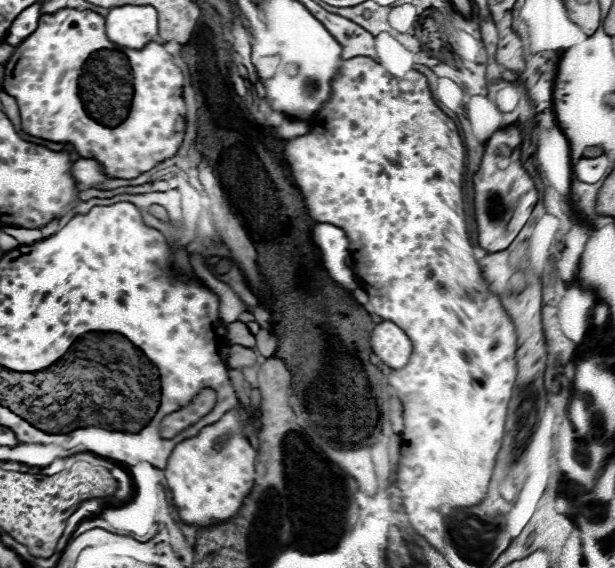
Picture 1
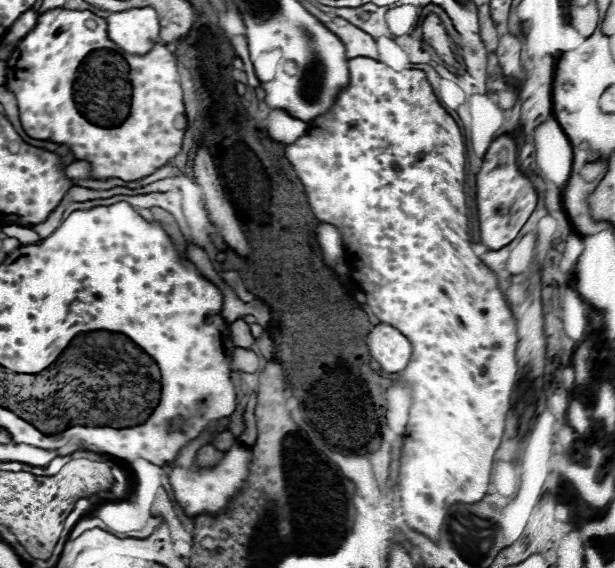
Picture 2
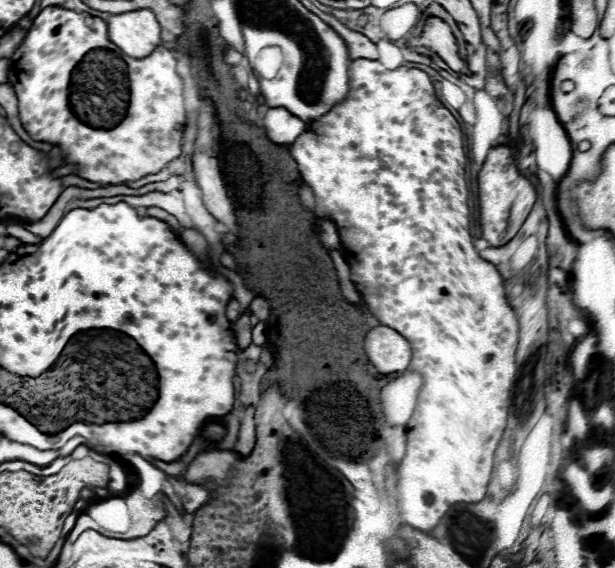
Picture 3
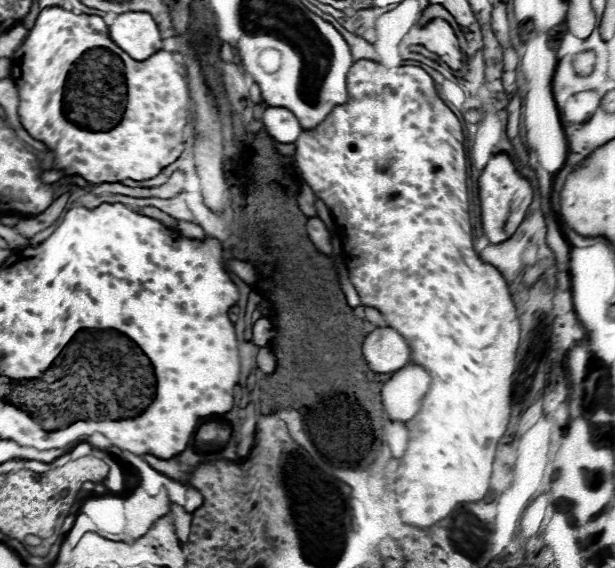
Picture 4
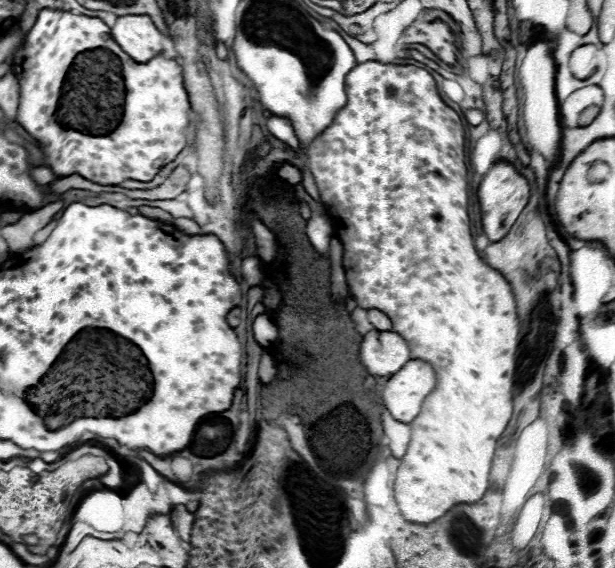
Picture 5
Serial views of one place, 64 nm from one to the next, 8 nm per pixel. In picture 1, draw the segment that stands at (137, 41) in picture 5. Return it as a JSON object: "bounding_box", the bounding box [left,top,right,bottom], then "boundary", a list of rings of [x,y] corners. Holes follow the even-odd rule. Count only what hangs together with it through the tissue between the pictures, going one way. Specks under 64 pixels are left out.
{"bounding_box":[106,6,158,50],"boundary":[[[120,6],[106,16],[112,42],[128,50],[142,50],[158,34],[158,14],[152,6]]]}

